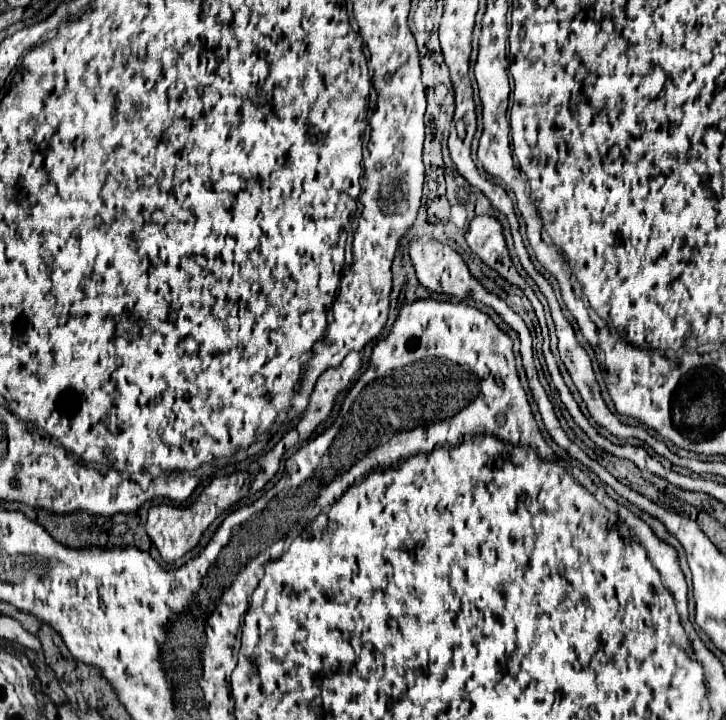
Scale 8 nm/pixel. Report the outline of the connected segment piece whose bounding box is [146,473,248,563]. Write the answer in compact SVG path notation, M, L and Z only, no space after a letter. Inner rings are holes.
M234 473L230 477L214 479L192 505L182 507L182 509L174 507L174 505L150 507L148 521L146 521L146 533L166 563L178 561L182 555L186 555L190 549L194 549L196 543L200 541L200 535L206 531L206 527L216 517L220 517L224 511L228 511L236 501L240 501L244 497L246 475L248 473Z

